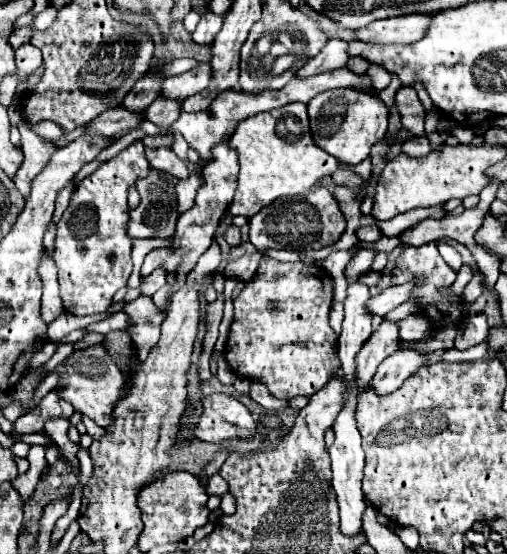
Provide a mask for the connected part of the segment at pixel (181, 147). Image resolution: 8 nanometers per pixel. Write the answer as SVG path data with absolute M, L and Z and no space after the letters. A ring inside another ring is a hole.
M173 132L174 143L172 145L173 151L177 154L178 157L186 164L189 170L197 169L197 163L192 163L187 159L187 151L189 146L184 140L183 136L179 132Z

